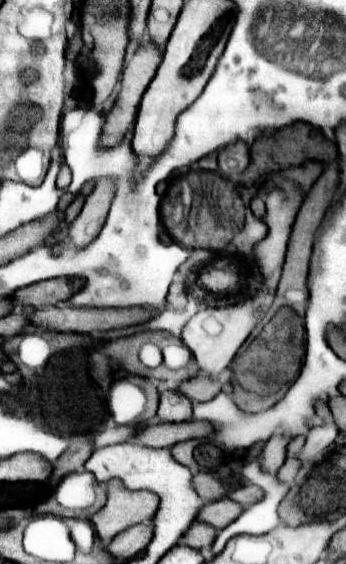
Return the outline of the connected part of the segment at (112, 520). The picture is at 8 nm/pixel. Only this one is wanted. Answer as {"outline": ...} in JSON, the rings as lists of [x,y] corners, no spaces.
{"outline":[[[111,480],[107,484],[107,504],[89,518],[95,532],[103,544],[113,536],[127,530],[129,526],[147,522],[159,508],[159,498],[153,492],[131,492],[121,480]]]}

